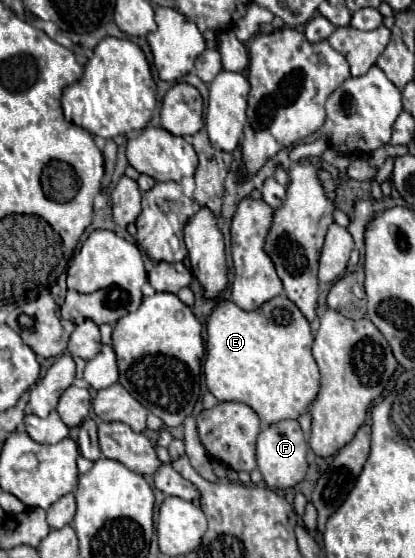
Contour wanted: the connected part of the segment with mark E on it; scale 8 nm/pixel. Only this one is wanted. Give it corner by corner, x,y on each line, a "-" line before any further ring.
278,295
254,311
244,311
230,299
218,301
206,319
206,333
206,387
218,401
246,403
256,411
260,421
272,425
282,419
298,419
298,415
308,409
308,405
318,395
320,373
312,355
314,337
310,333
308,321
286,295

